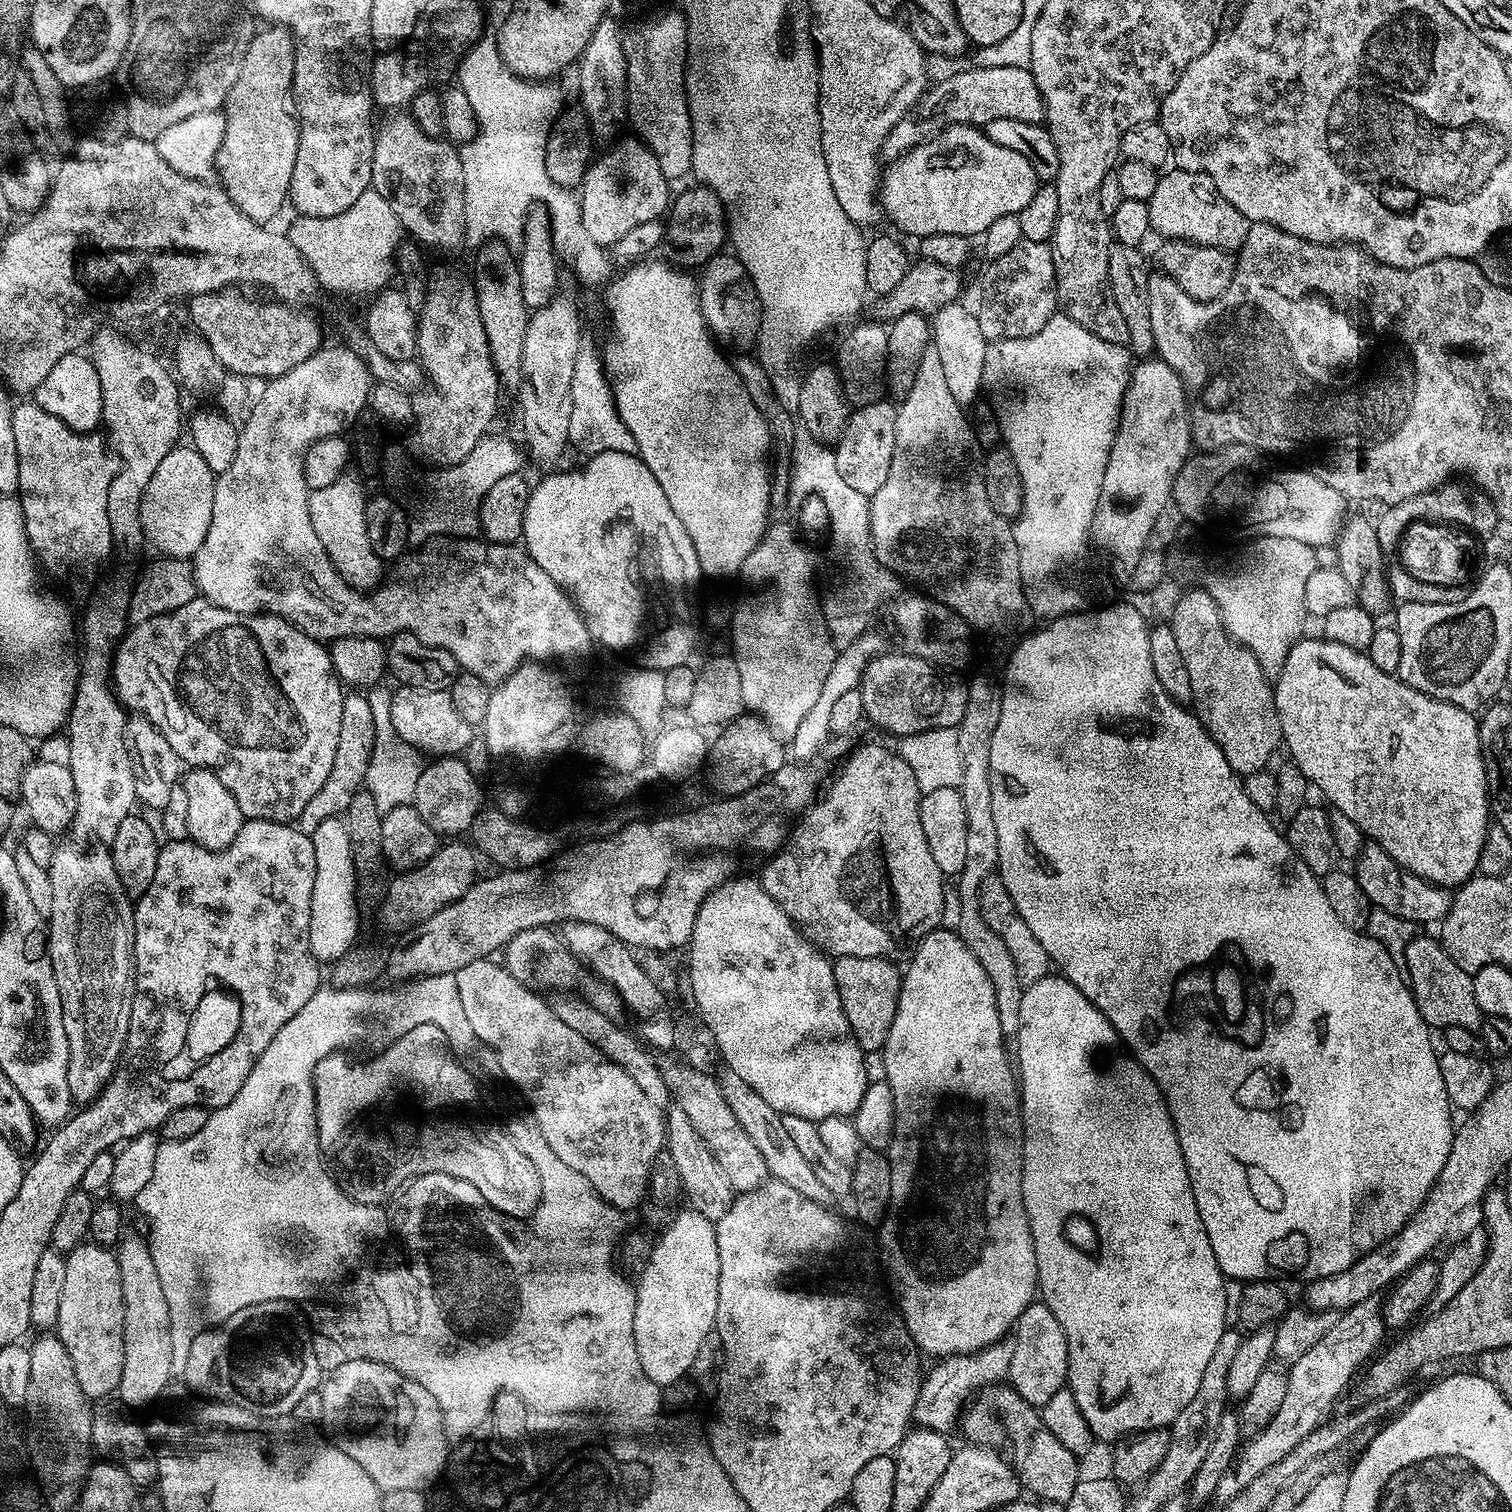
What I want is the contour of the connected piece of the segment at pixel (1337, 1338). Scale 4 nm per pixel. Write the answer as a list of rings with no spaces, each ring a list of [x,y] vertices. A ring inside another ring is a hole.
[[[1379,1299],[1358,1302],[1347,1312],[1341,1312],[1333,1328],[1287,1369],[1286,1398],[1282,1398],[1278,1414],[1274,1414],[1267,1426],[1249,1439],[1252,1440],[1249,1444],[1247,1441],[1239,1449],[1234,1467],[1225,1473],[1218,1484],[1215,1499],[1220,1504],[1230,1502],[1236,1494],[1250,1486],[1250,1481],[1257,1474],[1263,1474],[1268,1467],[1274,1466],[1274,1462],[1279,1462],[1281,1458],[1286,1458],[1286,1454],[1294,1451],[1298,1442],[1302,1442],[1302,1438],[1306,1438],[1306,1434],[1313,1432],[1329,1415],[1327,1412],[1332,1408],[1332,1400],[1339,1398],[1348,1383],[1349,1386],[1353,1383],[1358,1374],[1356,1367],[1365,1365],[1373,1357],[1381,1347],[1380,1339],[1384,1335],[1384,1313]]]

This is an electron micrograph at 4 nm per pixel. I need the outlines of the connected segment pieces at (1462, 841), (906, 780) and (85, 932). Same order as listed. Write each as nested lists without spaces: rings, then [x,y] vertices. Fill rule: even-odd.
[[[1301,638],[1292,645],[1286,654],[1280,675],[1275,677],[1274,691],[1282,744],[1285,749],[1288,747],[1288,752],[1292,755],[1289,756],[1291,763],[1296,764],[1298,770],[1302,770],[1305,778],[1314,785],[1315,791],[1317,788],[1329,800],[1333,809],[1346,814],[1371,843],[1380,844],[1382,850],[1386,850],[1386,854],[1390,854],[1390,858],[1394,858],[1394,862],[1398,862],[1405,872],[1418,874],[1438,888],[1455,890],[1477,875],[1478,858],[1482,854],[1482,842],[1486,838],[1490,823],[1490,805],[1486,766],[1480,745],[1480,725],[1473,713],[1430,694],[1422,694],[1422,690],[1414,690],[1409,684],[1405,684],[1399,675],[1378,670],[1378,666],[1370,662],[1367,654],[1323,638]]]
[[[864,744],[861,748],[856,748],[844,760],[844,765],[840,768],[840,777],[828,788],[828,793],[821,795],[795,821],[786,843],[775,853],[776,856],[764,868],[764,873],[758,876],[760,885],[782,906],[782,910],[795,924],[796,929],[808,939],[811,944],[815,944],[821,952],[829,957],[837,956],[857,956],[858,958],[878,958],[884,957],[886,960],[895,961],[896,956],[911,953],[920,941],[925,940],[929,934],[937,931],[941,927],[940,919],[944,916],[944,884],[946,877],[942,870],[938,870],[938,865],[934,862],[934,854],[930,854],[930,846],[926,843],[926,834],[922,831],[920,821],[920,798],[921,790],[919,782],[910,770],[910,766],[900,756],[899,751],[883,748],[880,744]]]
[[[61,843],[56,849],[54,858],[47,868],[50,874],[50,887],[54,890],[54,906],[46,917],[48,930],[48,957],[52,963],[52,973],[58,986],[60,1005],[62,1006],[62,1026],[66,1030],[66,1042],[68,1043],[68,1069],[66,1070],[66,1082],[70,1082],[70,1094],[77,1105],[83,1106],[96,1099],[108,1084],[116,1069],[118,1058],[122,1054],[122,1046],[126,1042],[128,1033],[128,1019],[132,1013],[132,981],[134,979],[134,965],[132,963],[132,943],[134,942],[134,911],[133,901],[122,890],[122,882],[118,882],[118,874],[114,870],[111,851],[104,846],[92,846],[89,852],[83,852],[72,844]]]

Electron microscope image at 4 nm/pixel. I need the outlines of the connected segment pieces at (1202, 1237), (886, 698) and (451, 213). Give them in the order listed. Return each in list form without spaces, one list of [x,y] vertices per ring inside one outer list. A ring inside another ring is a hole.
[[[1049,974],[1042,977],[1038,982],[1027,985],[1020,994],[1020,1012],[1017,1014],[1015,1021],[1016,1028],[1016,1052],[1014,1048],[1014,1056],[1018,1061],[1018,1087],[1020,1090],[1020,1117],[1024,1119],[1024,1165],[1022,1166],[1022,1202],[1026,1206],[1026,1214],[1030,1222],[1030,1230],[1032,1231],[1032,1241],[1034,1242],[1034,1254],[1036,1255],[1036,1278],[1038,1281],[1038,1292],[1042,1297],[1042,1303],[1048,1307],[1054,1314],[1054,1318],[1058,1318],[1058,1326],[1062,1326],[1062,1330],[1066,1334],[1066,1346],[1068,1347],[1068,1383],[1066,1385],[1068,1391],[1074,1394],[1074,1402],[1078,1402],[1078,1410],[1082,1414],[1082,1418],[1090,1426],[1093,1437],[1097,1441],[1112,1440],[1119,1441],[1121,1438],[1127,1438],[1137,1432],[1149,1432],[1155,1428],[1161,1430],[1167,1429],[1174,1422],[1182,1408],[1186,1406],[1194,1394],[1198,1390],[1198,1386],[1202,1383],[1202,1374],[1205,1373],[1206,1365],[1209,1363],[1211,1355],[1220,1340],[1225,1339],[1226,1327],[1224,1324],[1226,1309],[1226,1290],[1224,1289],[1225,1275],[1221,1272],[1218,1262],[1214,1258],[1214,1250],[1210,1246],[1210,1238],[1206,1238],[1206,1226],[1202,1226],[1202,1218],[1198,1214],[1198,1206],[1194,1202],[1194,1194],[1190,1186],[1190,1178],[1186,1170],[1186,1162],[1182,1158],[1182,1150],[1178,1146],[1178,1134],[1174,1130],[1174,1122],[1172,1115],[1168,1109],[1168,1103],[1161,1098],[1160,1087],[1150,1078],[1150,1074],[1145,1070],[1136,1057],[1129,1054],[1118,1043],[1118,1037],[1114,1026],[1104,1017],[1098,1010],[1098,1006],[1094,1006],[1094,1002],[1090,1002],[1090,998],[1086,998],[1086,994],[1082,994],[1082,990],[1078,990],[1078,986],[1074,986],[1065,976],[1059,974]]]
[[[888,650],[875,656],[866,666],[859,687],[867,723],[877,724],[882,731],[889,732],[890,735],[896,736],[895,738],[935,728],[955,728],[962,722],[962,714],[966,714],[968,690],[965,681],[955,680],[952,676],[955,675],[945,674],[935,664],[922,662],[922,658],[917,656],[905,656],[899,650]]]
[[[392,114],[384,125],[375,129],[374,158],[371,187],[387,201],[399,220],[399,227],[415,241],[434,248],[456,248],[465,243],[464,231],[464,175],[459,147],[447,138],[426,134],[414,122],[411,114]]]

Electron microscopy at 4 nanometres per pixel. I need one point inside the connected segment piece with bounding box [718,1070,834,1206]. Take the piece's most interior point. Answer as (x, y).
(762, 1124)

